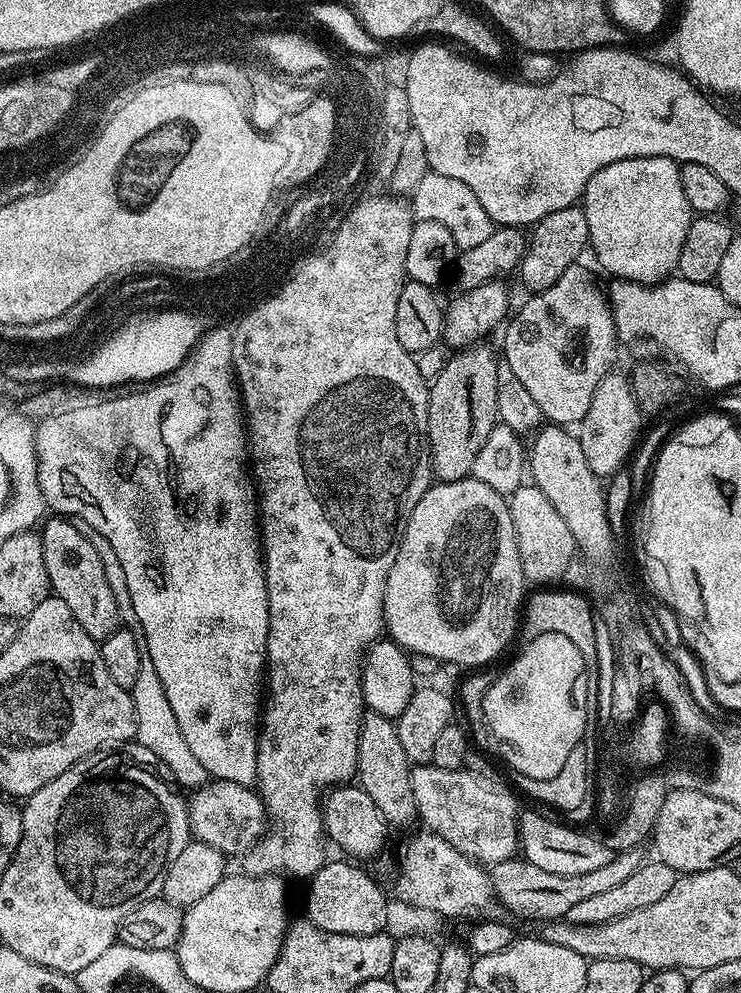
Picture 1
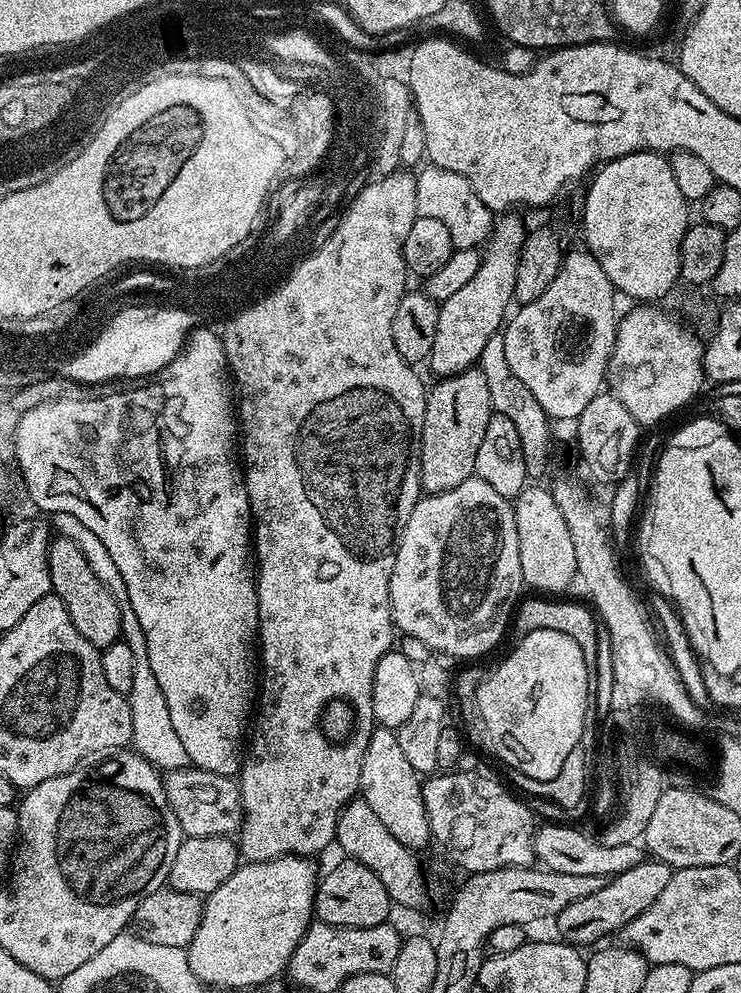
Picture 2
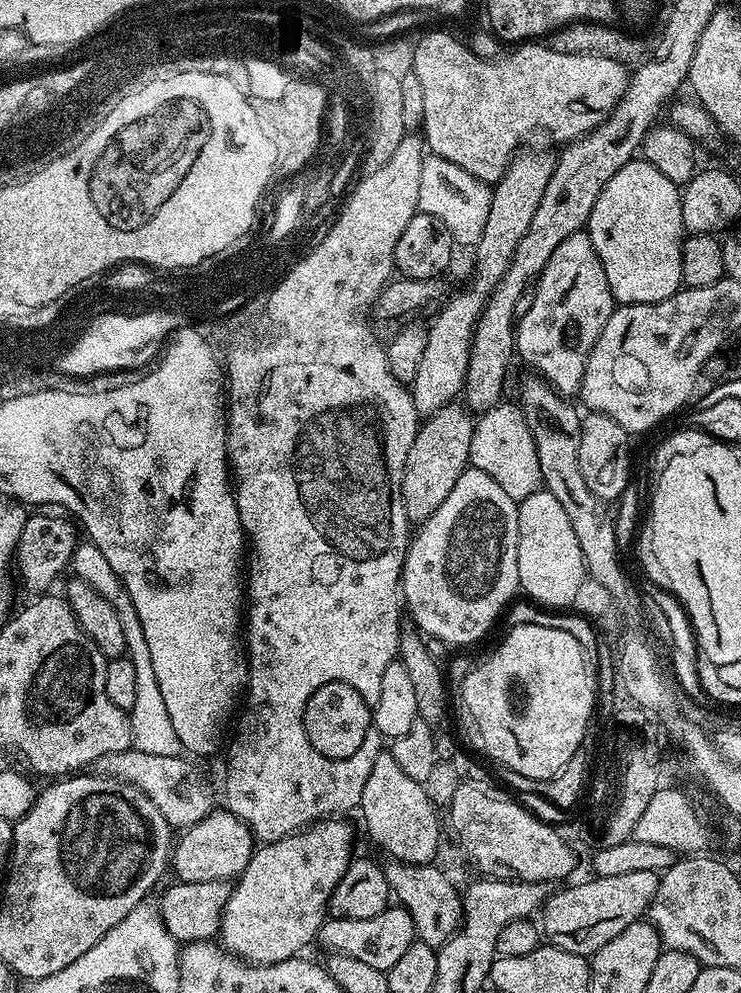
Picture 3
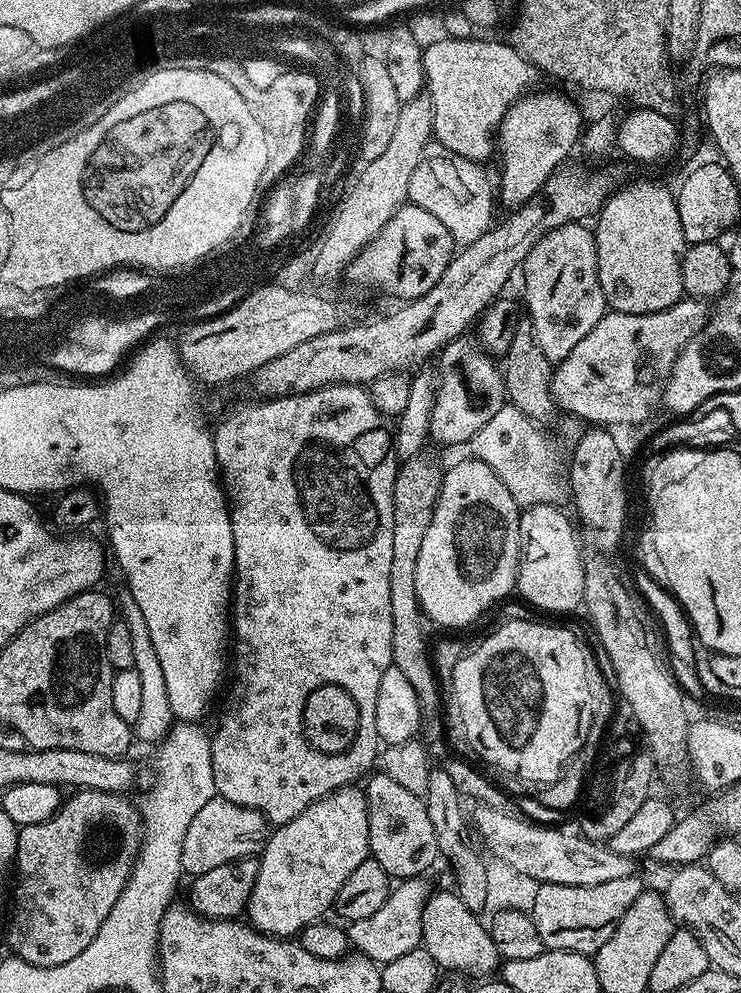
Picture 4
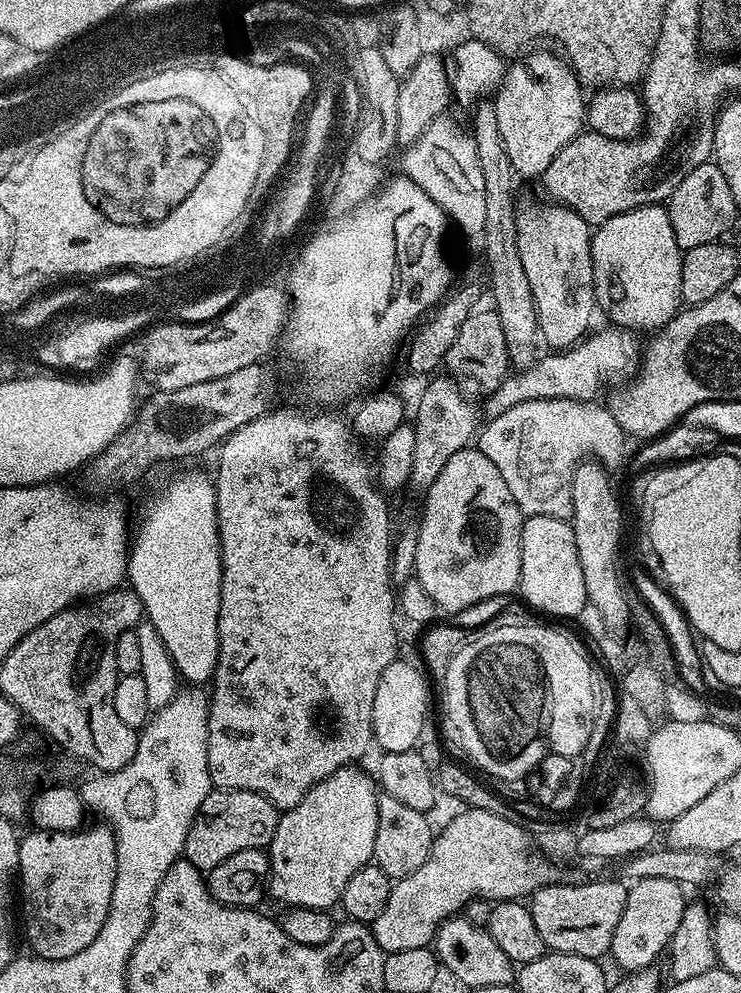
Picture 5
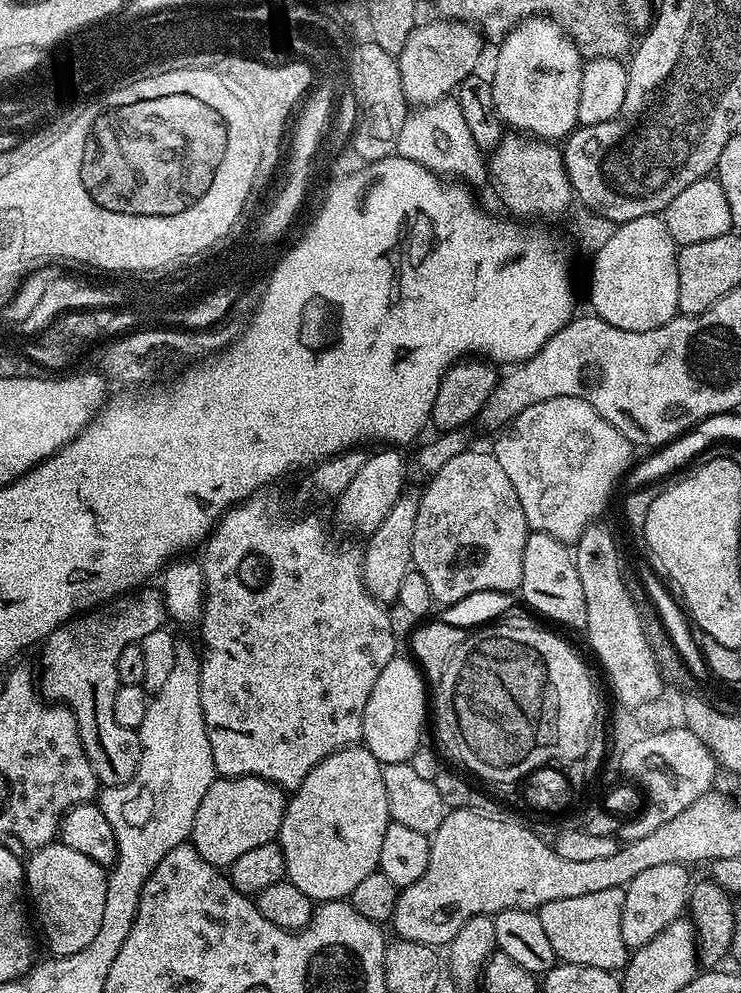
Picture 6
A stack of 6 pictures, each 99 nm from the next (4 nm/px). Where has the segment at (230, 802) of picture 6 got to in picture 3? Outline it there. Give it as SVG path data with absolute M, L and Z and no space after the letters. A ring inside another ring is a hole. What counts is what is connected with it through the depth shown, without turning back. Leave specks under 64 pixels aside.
M214 810L206 818L183 829L170 853L171 871L176 871L179 882L231 881L246 870L254 851L251 828L243 824L233 812Z

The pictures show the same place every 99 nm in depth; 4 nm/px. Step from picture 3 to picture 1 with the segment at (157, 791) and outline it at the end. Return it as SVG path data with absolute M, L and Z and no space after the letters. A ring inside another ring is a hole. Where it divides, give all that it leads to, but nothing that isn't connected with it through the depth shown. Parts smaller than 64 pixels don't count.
M212 780L204 787L195 789L191 796L188 804L191 835L206 846L214 846L214 850L224 853L225 857L243 857L244 853L258 843L269 827L270 817L263 799L252 788L238 782Z

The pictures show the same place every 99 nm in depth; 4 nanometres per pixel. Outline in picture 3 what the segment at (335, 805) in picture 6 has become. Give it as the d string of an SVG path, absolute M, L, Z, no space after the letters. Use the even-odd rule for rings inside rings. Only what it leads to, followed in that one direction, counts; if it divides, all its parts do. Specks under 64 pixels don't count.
M347 819L318 820L292 836L264 844L253 851L246 870L232 884L232 893L220 919L218 936L223 947L251 963L273 964L300 956L303 948L319 937L320 928L328 916L330 894L334 894L334 886L338 886L342 874L346 874L354 859L352 828L344 820Z

